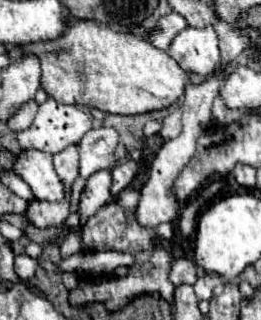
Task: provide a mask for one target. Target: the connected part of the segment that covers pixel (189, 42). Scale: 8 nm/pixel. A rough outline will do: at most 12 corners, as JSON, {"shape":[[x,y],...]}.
{"shape":[[185,27],[169,45],[185,73],[209,75],[219,63],[213,27]]}

